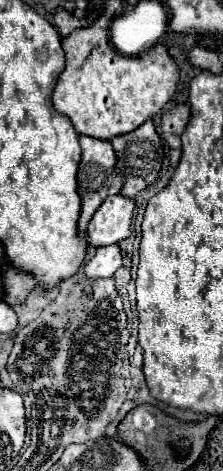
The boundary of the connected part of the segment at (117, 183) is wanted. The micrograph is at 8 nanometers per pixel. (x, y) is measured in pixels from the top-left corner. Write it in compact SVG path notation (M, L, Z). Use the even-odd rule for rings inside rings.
M80 136L80 146L82 162L78 168L78 194L82 196L82 214L78 230L84 234L98 204L108 196L118 194L124 182L116 170L116 154L110 142Z

